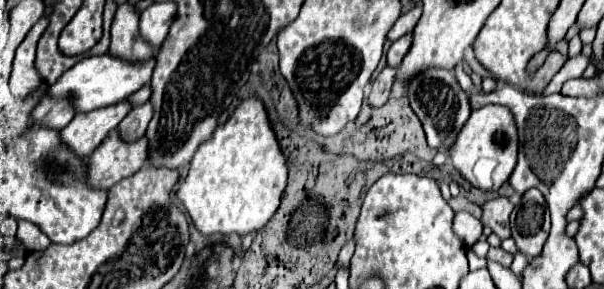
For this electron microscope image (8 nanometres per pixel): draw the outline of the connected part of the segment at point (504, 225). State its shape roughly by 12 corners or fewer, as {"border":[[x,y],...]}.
{"border":[[511,201],[485,203],[481,221],[499,239],[511,237]]}

